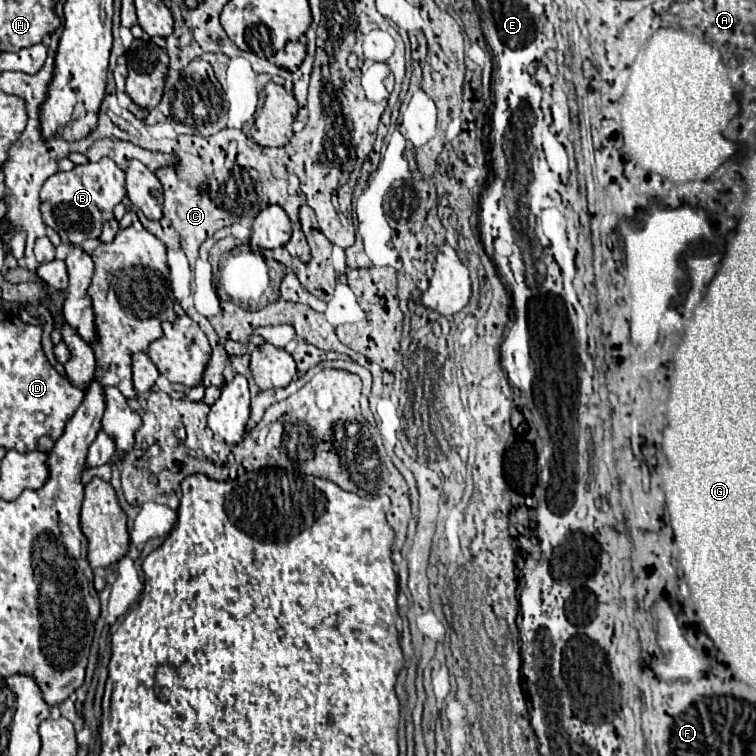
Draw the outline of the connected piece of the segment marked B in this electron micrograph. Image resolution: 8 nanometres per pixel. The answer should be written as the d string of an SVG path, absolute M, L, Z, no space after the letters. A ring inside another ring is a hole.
M107 157L97 163L75 165L71 171L51 175L41 189L41 215L47 227L65 243L97 239L105 221L113 219L113 207L125 197L125 173Z

